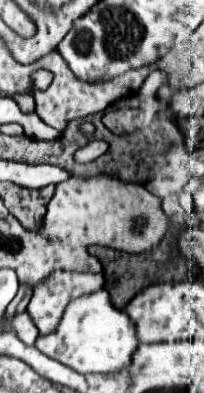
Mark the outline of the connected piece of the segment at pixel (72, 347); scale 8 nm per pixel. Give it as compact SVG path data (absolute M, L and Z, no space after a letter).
M106 290L94 292L92 296L80 296L80 300L72 300L72 304L68 304L64 310L60 328L52 336L38 336L36 340L36 348L40 348L40 352L80 374L122 372L132 362L132 354L138 350L138 346L140 340L132 320L122 310L112 306Z

